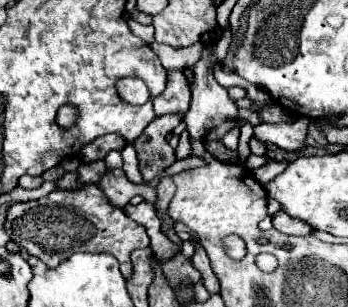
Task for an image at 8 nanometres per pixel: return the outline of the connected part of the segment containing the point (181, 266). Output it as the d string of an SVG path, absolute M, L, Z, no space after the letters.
M177 254L175 258L171 258L169 262L161 265L163 274L167 278L167 282L173 286L173 284L179 284L181 280L187 280L191 278L193 282L199 282L201 280L201 274L199 270L191 264L191 260L187 260L183 254Z

